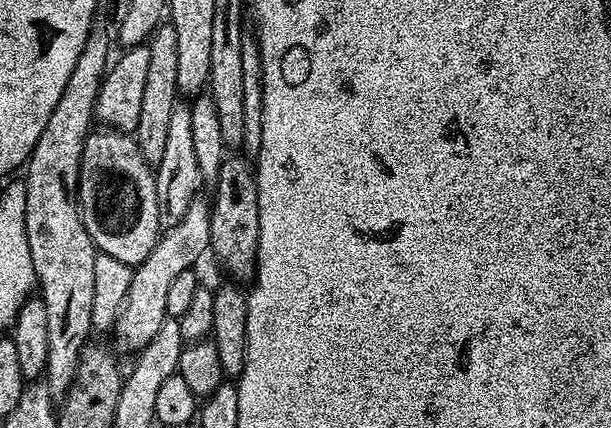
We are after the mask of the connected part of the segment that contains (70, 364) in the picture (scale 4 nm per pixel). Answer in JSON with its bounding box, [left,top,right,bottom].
[23,22,114,400]

